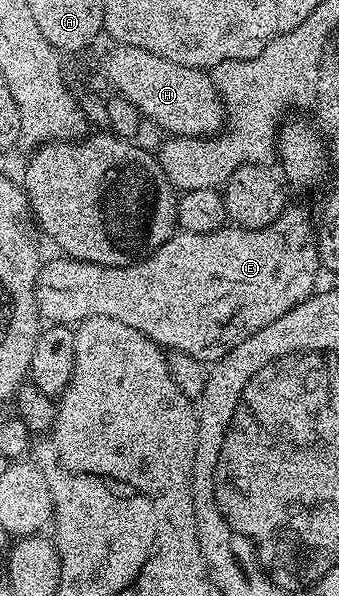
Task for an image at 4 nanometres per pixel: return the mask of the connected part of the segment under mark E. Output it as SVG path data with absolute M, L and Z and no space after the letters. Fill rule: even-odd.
M283 210L282 215L272 224L268 224L259 230L244 230L241 228L223 228L211 234L187 234L185 232L175 233L162 246L145 255L144 260L132 263L131 266L101 266L95 262L82 262L78 258L58 256L55 262L50 262L38 271L38 279L33 284L34 304L38 307L39 315L50 324L77 324L86 318L94 316L108 316L112 320L120 320L120 324L128 324L128 328L136 328L144 336L157 342L159 347L179 350L188 355L189 358L200 360L203 364L213 364L223 358L232 348L239 346L244 340L248 340L256 332L268 328L280 316L292 312L305 298L315 293L314 281L318 278L320 263L318 260L318 235L316 229L307 225L302 214L298 210Z

